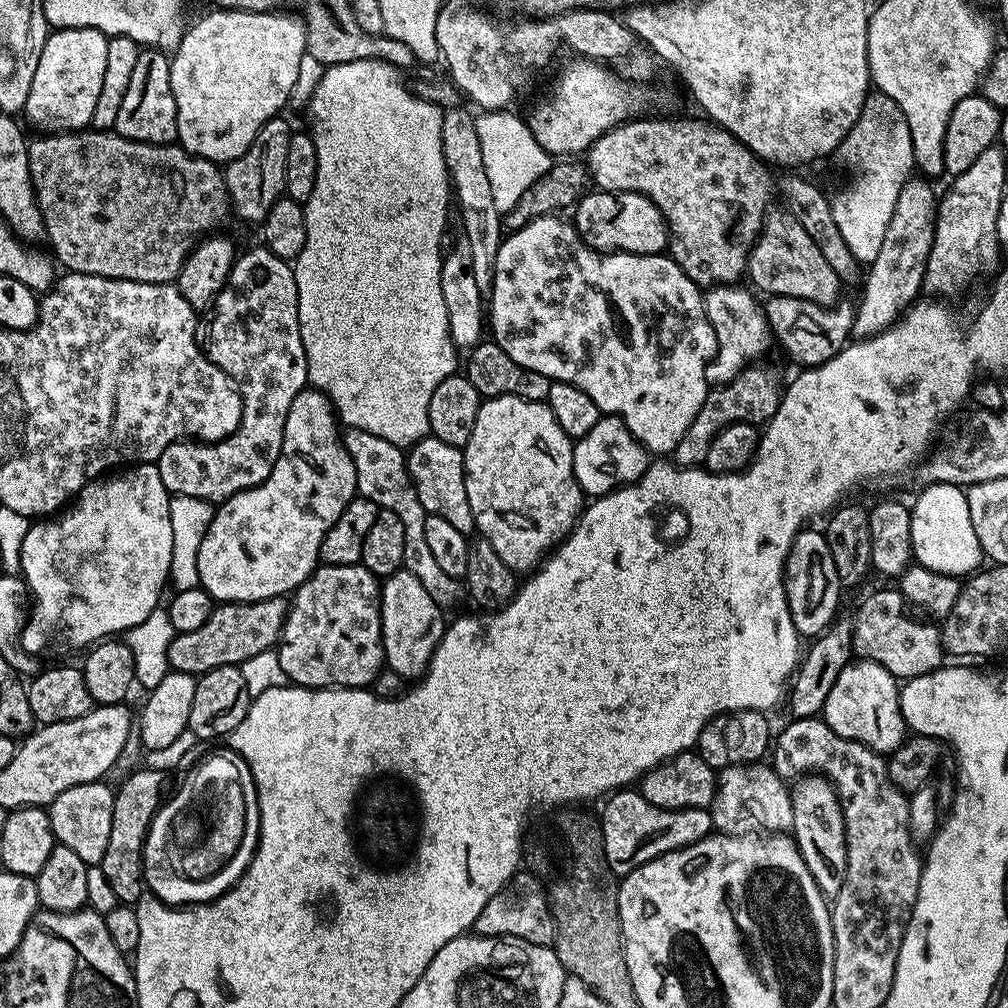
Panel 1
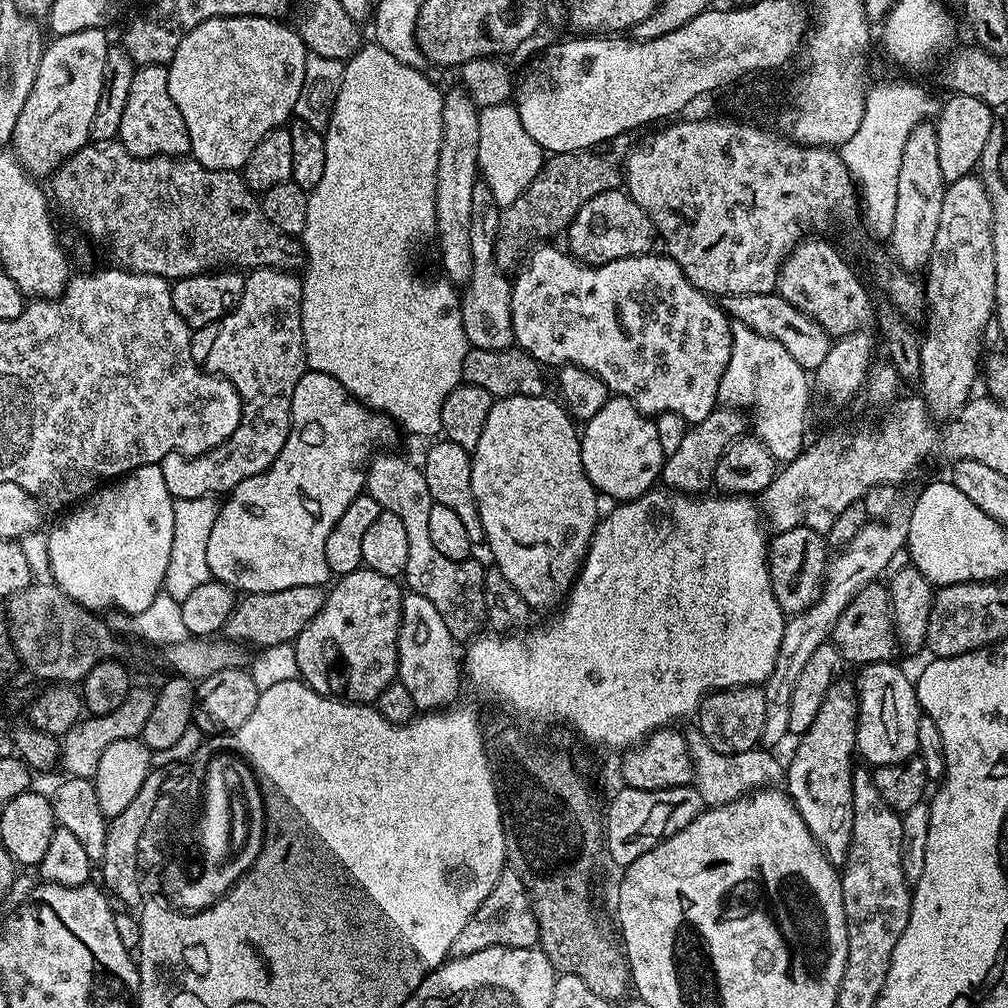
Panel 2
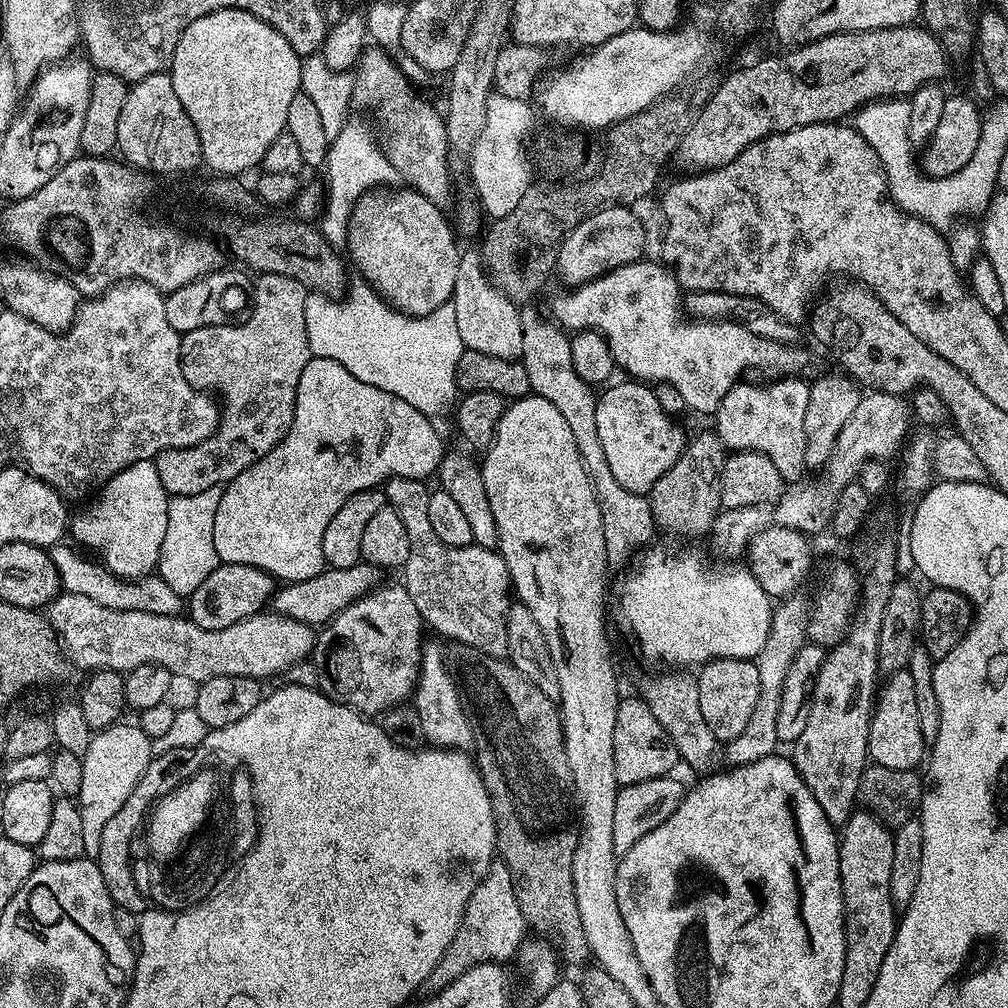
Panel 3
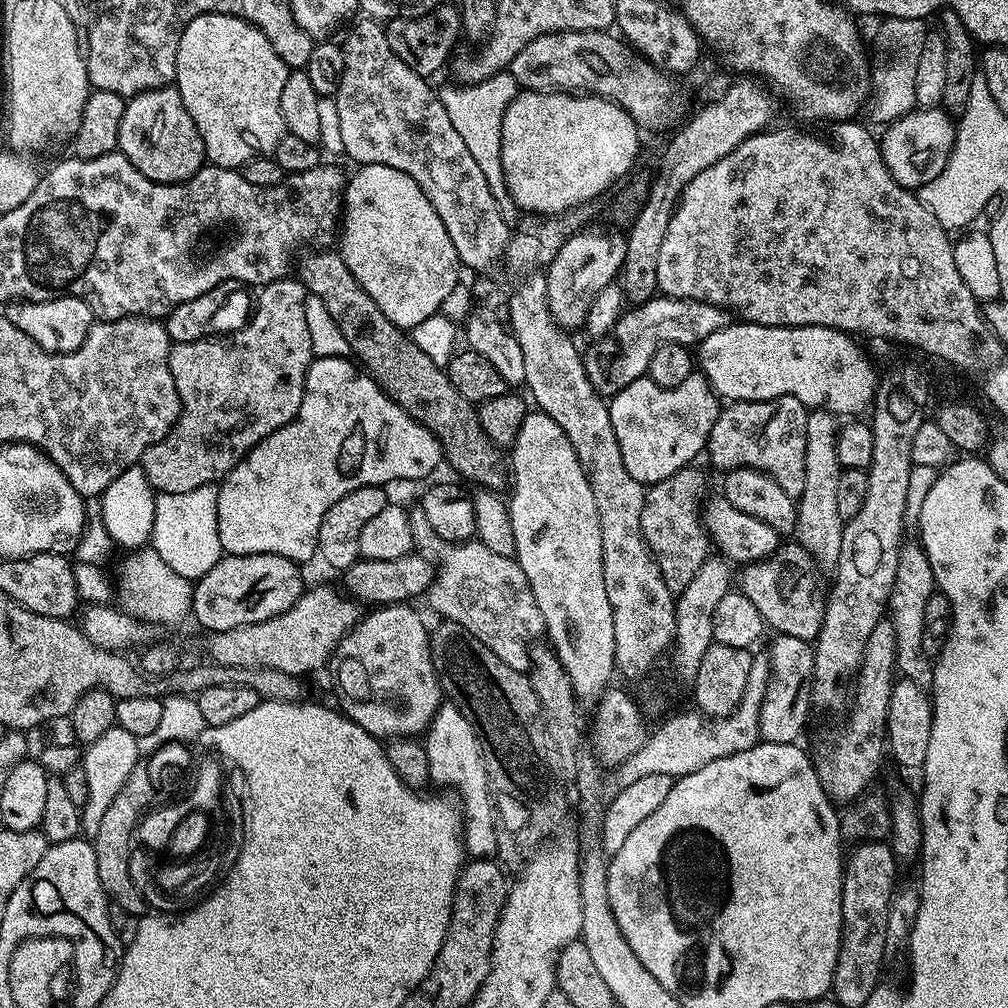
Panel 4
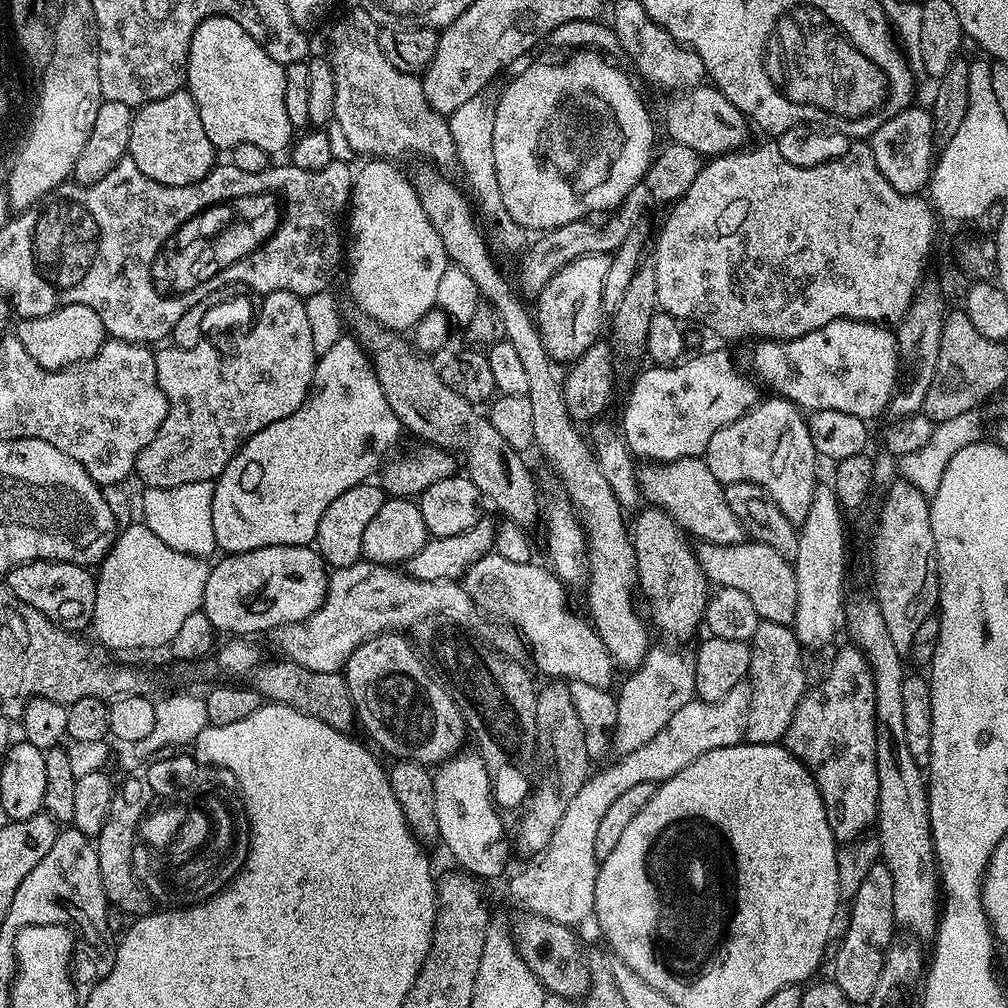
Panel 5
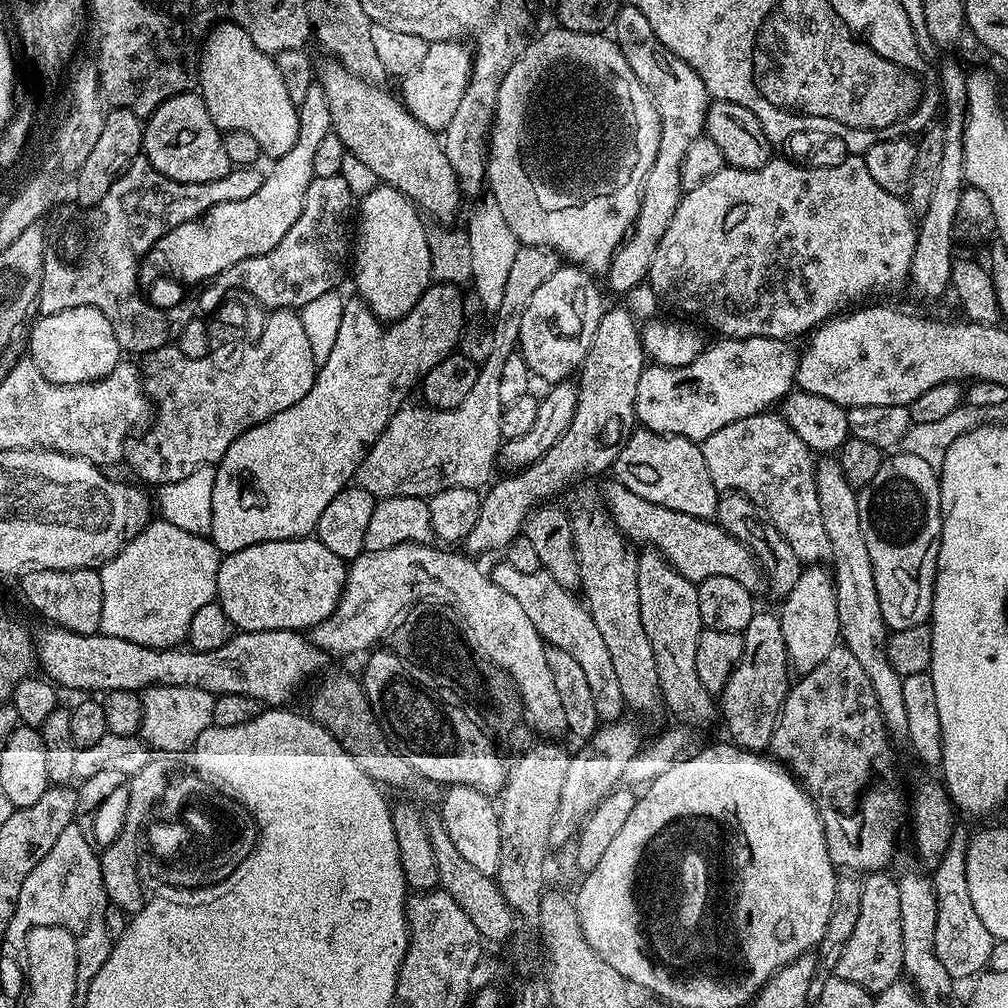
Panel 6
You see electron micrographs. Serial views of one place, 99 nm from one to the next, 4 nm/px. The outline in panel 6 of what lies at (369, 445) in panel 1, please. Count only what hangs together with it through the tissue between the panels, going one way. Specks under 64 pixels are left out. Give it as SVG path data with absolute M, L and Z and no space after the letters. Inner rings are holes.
M500 562L496 569L491 569L490 575L495 584L502 586L502 590L506 590L506 594L511 594L522 606L522 610L526 610L530 622L534 622L534 630L538 630L545 645L566 650L566 654L570 654L570 658L574 658L574 662L578 662L578 666L582 666L582 670L586 674L586 686L590 686L590 694L594 698L597 721L615 722L621 719L626 712L622 689L618 687L618 677L610 659L610 650L606 650L606 641L602 639L598 626L594 626L594 618L588 613L587 607L577 597L576 601L569 589L554 582L552 575L543 570L523 572L522 570L514 570L514 566L510 566L507 562Z

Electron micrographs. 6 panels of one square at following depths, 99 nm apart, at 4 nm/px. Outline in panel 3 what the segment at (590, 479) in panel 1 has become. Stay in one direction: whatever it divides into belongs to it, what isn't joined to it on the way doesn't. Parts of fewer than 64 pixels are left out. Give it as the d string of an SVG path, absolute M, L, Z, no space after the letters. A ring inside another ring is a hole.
M613 383L599 393L594 422L598 422L598 439L602 442L606 463L610 465L610 474L614 474L615 481L626 490L647 494L651 492L652 484L658 482L674 462L678 462L686 435L678 425L672 424L667 410L660 405L649 385L627 383Z

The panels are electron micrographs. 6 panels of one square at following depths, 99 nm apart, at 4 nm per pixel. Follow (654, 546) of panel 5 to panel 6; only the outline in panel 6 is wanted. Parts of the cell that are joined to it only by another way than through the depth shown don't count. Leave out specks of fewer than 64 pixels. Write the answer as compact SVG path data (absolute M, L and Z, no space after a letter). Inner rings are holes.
M655 550L641 551L636 565L638 610L642 610L642 626L646 630L646 638L650 638L650 650L654 650L663 707L668 707L684 726L717 719L717 701L713 693L702 686L698 678L698 666L694 662L698 654L698 638L705 629L698 614L697 585L682 578L682 574L678 574L678 570L674 570L674 566L670 566Z

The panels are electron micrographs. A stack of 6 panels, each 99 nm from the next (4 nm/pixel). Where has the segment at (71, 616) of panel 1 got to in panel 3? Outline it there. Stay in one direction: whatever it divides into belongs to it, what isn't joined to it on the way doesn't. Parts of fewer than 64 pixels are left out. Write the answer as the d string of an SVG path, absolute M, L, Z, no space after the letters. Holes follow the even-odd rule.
M151 460L134 462L109 480L91 497L92 501L73 515L70 536L84 548L97 552L99 563L126 581L137 581L157 567L162 540L166 533L170 499Z

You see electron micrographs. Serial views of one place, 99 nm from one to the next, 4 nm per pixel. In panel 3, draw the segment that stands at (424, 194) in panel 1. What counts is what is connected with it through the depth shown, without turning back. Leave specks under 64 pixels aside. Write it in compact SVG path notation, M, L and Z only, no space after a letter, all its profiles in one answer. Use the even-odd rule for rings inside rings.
M350 120L342 134L330 141L324 174L328 184L326 183L318 229L333 246L343 245L347 241L348 223L355 203L366 193L387 187L386 184L396 182L398 178L394 166L390 165L388 156L377 140L375 142L369 128L356 120ZM365 282L349 283L346 291L339 298L309 294L306 298L306 338L308 350L312 356L330 358L338 362L338 366L346 366L358 382L366 382L366 386L374 386L378 390L386 390L386 394L394 394L394 398L402 398L402 402L410 402L414 410L429 418L437 418L444 411L451 409L458 400L456 386L456 367L458 358L466 351L462 342L462 334L458 334L458 326L450 322L448 304L438 306L433 313L425 316L408 316L399 312Z

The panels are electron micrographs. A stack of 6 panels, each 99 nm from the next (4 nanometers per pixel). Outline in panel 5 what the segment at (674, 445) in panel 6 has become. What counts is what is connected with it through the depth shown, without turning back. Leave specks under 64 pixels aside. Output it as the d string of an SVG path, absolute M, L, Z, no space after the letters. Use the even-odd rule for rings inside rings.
M699 456L682 458L674 462L648 462L636 474L640 484L640 495L649 505L669 512L676 520L676 525L683 528L689 537L706 544L730 546L740 544L746 539L744 524L726 506L724 485L710 474L710 466Z

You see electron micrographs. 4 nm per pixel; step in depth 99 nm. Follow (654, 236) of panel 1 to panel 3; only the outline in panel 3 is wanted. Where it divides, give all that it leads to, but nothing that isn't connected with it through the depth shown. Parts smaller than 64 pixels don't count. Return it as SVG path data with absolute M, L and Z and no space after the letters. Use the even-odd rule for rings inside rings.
M623 204L601 206L587 216L562 242L560 253L556 255L555 275L565 280L565 285L579 286L597 280L616 268L635 264L645 255L644 247L648 236L644 224L635 216L631 207Z

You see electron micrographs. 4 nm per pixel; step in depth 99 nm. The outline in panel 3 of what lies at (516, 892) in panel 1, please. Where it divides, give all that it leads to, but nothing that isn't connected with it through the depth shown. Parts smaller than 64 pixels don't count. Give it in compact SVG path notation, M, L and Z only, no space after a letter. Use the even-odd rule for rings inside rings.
M493 859L490 870L478 882L478 886L470 894L470 902L466 902L464 917L460 923L458 934L448 948L448 953L434 966L434 970L426 978L423 991L431 994L440 992L454 978L458 978L467 968L475 964L504 964L515 957L525 943L526 921L522 914L522 906L518 906L518 898L514 898L514 880L510 878L510 870L503 860Z

